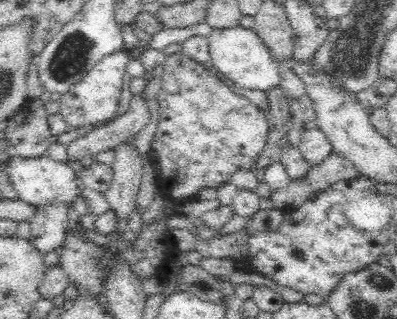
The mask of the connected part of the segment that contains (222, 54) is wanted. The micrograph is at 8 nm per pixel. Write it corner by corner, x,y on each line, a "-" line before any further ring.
237,26
213,30
208,37
208,43
212,65
226,78
230,78
236,87
268,92
279,86
280,71
284,65
274,60
274,56
266,50
264,42
253,29
248,30

